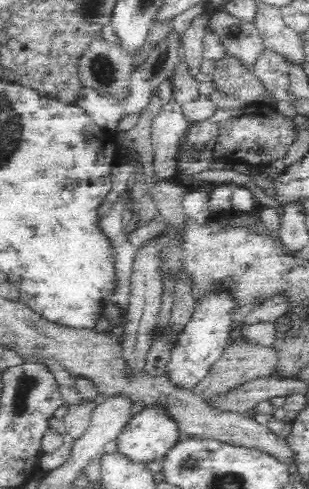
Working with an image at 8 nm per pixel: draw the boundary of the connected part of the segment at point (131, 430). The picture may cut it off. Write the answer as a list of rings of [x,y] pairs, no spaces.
[[[144,408],[132,416],[116,440],[116,454],[137,464],[164,458],[177,444],[176,423],[159,408]]]

